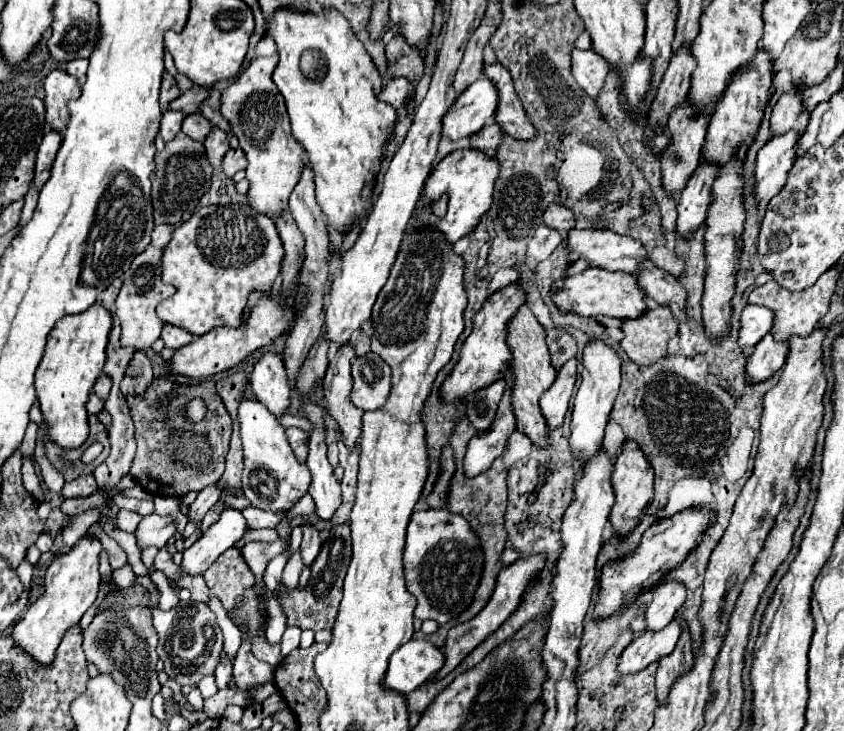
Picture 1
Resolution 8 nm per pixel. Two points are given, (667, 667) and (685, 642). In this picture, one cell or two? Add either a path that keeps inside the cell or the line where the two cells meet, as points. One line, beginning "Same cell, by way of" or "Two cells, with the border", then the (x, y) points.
Same cell, by way of (680, 646)

